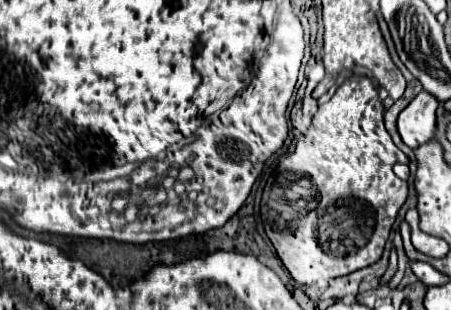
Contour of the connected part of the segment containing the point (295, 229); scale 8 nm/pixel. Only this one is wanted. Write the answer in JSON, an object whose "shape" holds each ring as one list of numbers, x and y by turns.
{"shape":[[350,75,338,89,336,93,332,95,330,101,326,101,324,105,318,107,314,119,312,119,312,125,308,127,308,131,304,133,304,137,296,143,296,149,294,153,290,153,288,157,284,157,280,163,278,163,278,169,276,169,276,177,274,177,274,183,270,187,268,193,262,195,262,203,260,203,260,211,262,211,262,221,264,221,264,229,266,229,266,235,270,237,278,257,282,259,284,267,290,271,292,279,296,279,298,283,302,285,312,285,320,279,334,279,334,277,342,277,342,275,348,275,348,273,354,273,358,269,364,269,372,263,376,263,380,257,382,257,382,251,384,251,384,245,386,245,386,239,390,235,390,229,394,225,394,219,398,215,398,211,402,209,402,205,406,203,408,199,408,181,402,181,394,175,392,167,394,163,408,163,408,157,394,145,392,137,388,135,386,127,384,127,384,105,382,101,378,99,378,89,374,87,374,83,366,77,366,75]]}

